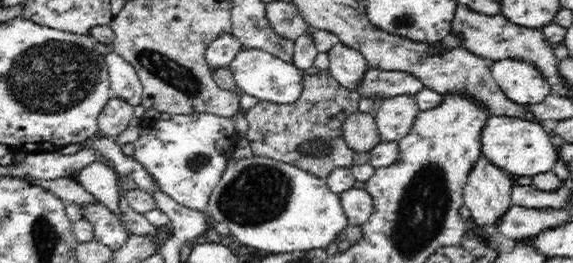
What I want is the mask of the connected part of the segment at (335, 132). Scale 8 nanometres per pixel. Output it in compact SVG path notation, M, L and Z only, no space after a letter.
M327 71L305 75L301 96L295 102L291 104L277 104L260 100L253 108L246 110L244 115L248 120L249 128L245 137L249 141L255 156L272 158L279 162L296 165L301 170L310 172L319 178L326 178L338 166L345 168L352 166L352 158L355 152L345 142L342 124L350 114L358 111L360 98L361 94L357 90L349 90L341 86Z

